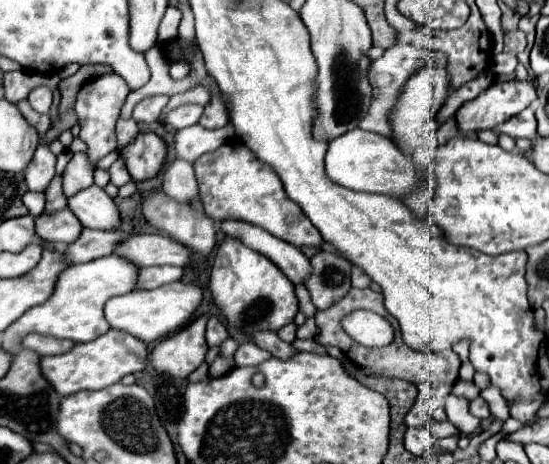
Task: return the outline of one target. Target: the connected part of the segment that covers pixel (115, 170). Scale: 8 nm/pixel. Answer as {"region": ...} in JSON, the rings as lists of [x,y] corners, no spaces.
{"region":[[[117,159],[117,161],[111,165],[109,175],[111,175],[111,183],[113,183],[113,185],[117,185],[117,187],[123,187],[125,183],[129,183],[129,181],[131,181],[131,175],[127,173],[125,163],[123,163],[121,159]]]}

